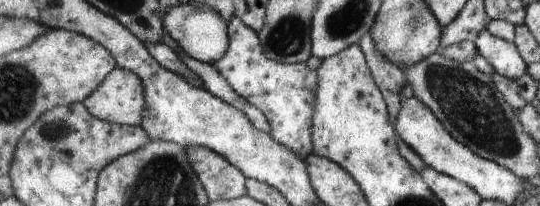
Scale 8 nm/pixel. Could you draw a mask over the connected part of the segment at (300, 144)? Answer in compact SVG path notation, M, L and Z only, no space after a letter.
M235 17L228 24L230 46L227 55L213 64L216 70L230 83L235 91L242 95L251 105L260 109L272 125L270 133L281 145L292 149L303 161L314 153L313 118L316 112L317 92L320 81L319 74L309 64L282 64L275 61L265 53L264 45L258 32L249 27L241 18Z

